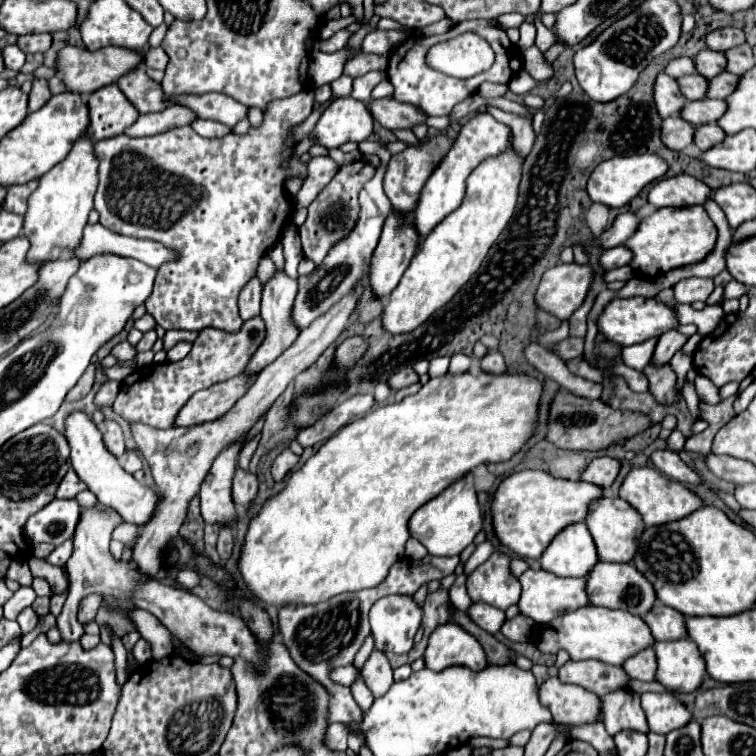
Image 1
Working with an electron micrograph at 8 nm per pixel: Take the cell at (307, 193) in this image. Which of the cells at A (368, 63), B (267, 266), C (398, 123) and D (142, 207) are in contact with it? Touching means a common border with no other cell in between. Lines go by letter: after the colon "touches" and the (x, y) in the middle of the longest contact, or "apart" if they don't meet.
A: apart
B: apart
C: apart
D: touches (306, 170)

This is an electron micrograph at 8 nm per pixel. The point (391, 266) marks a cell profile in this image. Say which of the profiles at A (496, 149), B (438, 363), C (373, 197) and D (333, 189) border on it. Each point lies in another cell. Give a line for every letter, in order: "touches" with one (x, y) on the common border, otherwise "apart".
A: touches (415, 226)
B: apart
C: touches (377, 242)
D: apart

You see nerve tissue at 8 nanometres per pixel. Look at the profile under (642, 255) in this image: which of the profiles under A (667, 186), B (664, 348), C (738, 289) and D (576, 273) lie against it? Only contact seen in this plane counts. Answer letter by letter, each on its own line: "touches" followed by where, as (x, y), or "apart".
A: touches (680, 206)
B: apart
C: apart
D: apart

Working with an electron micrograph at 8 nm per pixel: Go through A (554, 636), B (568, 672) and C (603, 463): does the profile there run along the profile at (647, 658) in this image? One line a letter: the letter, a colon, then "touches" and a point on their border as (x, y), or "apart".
A: touches (635, 654)
B: touches (625, 672)
C: apart

